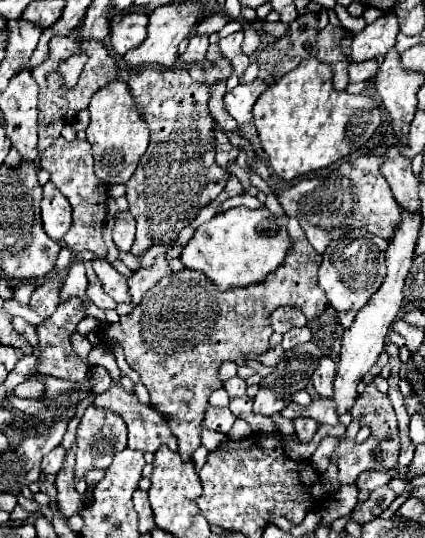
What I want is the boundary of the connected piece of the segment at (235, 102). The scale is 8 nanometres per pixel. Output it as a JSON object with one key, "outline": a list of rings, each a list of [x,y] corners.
{"outline":[[[255,79],[253,83],[247,83],[247,85],[237,85],[231,93],[225,95],[225,109],[227,113],[239,123],[239,125],[245,125],[253,119],[251,115],[251,109],[255,105],[255,101],[259,99],[259,95],[267,89],[269,85],[261,79]]]}

